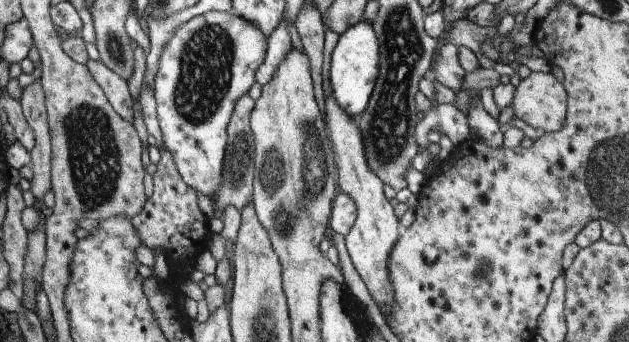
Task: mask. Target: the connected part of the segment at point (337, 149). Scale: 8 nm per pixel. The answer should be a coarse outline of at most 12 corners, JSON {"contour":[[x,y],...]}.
{"contour":[[325,28],[326,129],[338,189],[357,208],[344,235],[382,313],[393,305],[389,253],[403,230],[361,131],[331,95],[339,33]]}

